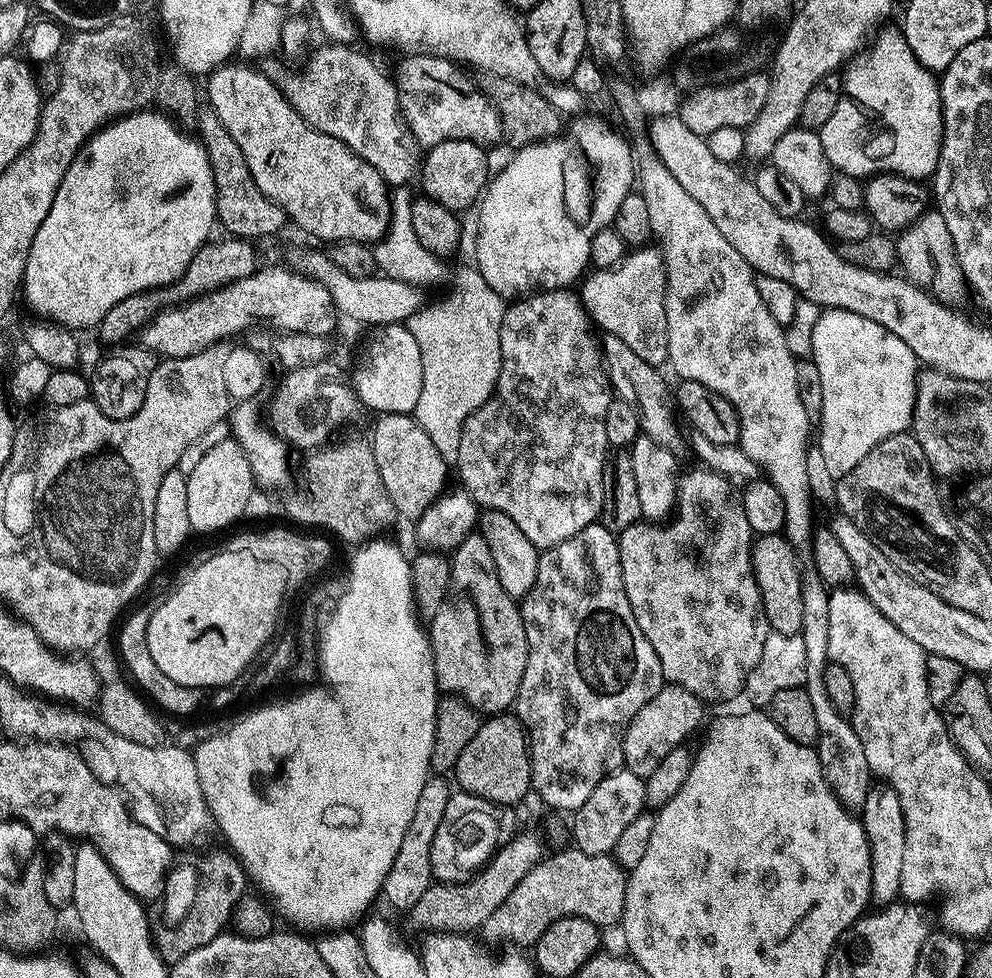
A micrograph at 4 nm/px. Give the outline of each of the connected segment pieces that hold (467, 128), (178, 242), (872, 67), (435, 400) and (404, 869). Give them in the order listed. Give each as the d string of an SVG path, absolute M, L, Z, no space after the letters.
M408 54L405 57L394 75L394 83L400 93L404 122L421 149L433 148L447 140L469 140L481 146L501 143L504 131L500 114L487 95L476 89L463 67L440 56Z
M139 110L127 113L99 128L84 141L79 154L72 159L58 190L54 194L54 202L50 202L50 214L42 218L42 226L34 234L34 242L30 246L30 254L26 258L26 270L22 281L24 300L33 308L35 315L40 318L60 324L64 328L95 329L102 322L106 310L110 306L118 306L122 298L130 298L130 294L145 292L151 288L160 288L163 284L172 284L190 266L194 254L203 244L209 243L213 235L212 227L217 227L216 219L216 175L210 166L208 150L195 135L187 136L185 129L177 121L163 111Z
M899 27L887 28L877 31L867 51L857 55L843 69L846 98L841 99L838 110L830 114L830 122L826 122L826 126L818 130L822 150L826 150L826 158L833 169L836 172L845 172L847 176L871 178L881 172L897 172L911 180L923 181L935 173L944 137L940 81L935 71L916 60L903 31Z
M404 186L397 187L395 191L391 193L392 198L392 217L388 223L388 229L386 234L381 237L380 240L375 241L372 253L376 259L377 265L390 277L395 280L401 280L402 282L410 282L417 286L425 286L424 284L444 284L449 280L453 284L452 293L449 294L445 300L440 300L437 304L429 303L427 306L421 307L419 312L414 313L406 325L411 334L418 340L418 347L422 354L422 370L424 374L422 376L422 394L419 395L418 404L414 413L416 420L422 426L422 430L426 430L426 434L430 434L430 440L438 446L438 450L443 454L444 459L452 462L455 461L458 454L458 442L460 441L460 435L462 434L462 426L466 422L466 418L470 418L470 414L474 414L474 410L478 410L478 406L482 406L492 396L492 392L496 389L496 383L498 382L498 374L500 373L500 331L502 330L502 318L504 317L504 310L506 307L505 297L500 296L493 288L486 282L486 278L482 278L480 269L475 266L469 266L469 268L452 268L448 269L441 257L434 255L430 250L426 250L426 246L422 246L422 242L418 242L418 234L414 234L414 218L412 217L412 202L414 199L413 193L408 193L409 189Z
M429 775L426 786L422 786L422 794L418 798L418 807L414 809L414 818L410 818L410 830L406 830L406 838L402 838L402 847L394 858L394 866L390 866L390 874L386 874L386 882L382 889L383 899L388 899L396 908L410 910L422 894L434 883L430 854L434 846L434 836L438 834L438 826L442 823L442 814L446 814L446 802L450 802L453 789L443 775Z

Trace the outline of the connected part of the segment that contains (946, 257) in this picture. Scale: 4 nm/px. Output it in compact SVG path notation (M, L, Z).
M925 210L917 216L909 228L895 237L896 254L903 275L919 288L930 289L941 302L956 302L966 293L964 272L960 269L960 259L956 257L956 247L946 228L946 218L938 210Z

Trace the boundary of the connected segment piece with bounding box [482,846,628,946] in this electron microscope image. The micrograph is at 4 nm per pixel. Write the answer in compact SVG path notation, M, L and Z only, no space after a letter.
M569 846L565 852L556 852L553 856L552 853L545 855L544 859L536 863L534 870L530 870L530 874L526 874L526 878L522 878L522 882L514 886L514 892L510 894L510 898L506 898L506 902L502 902L502 906L498 906L498 910L494 910L490 918L486 918L482 929L482 936L485 936L483 939L488 942L509 940L512 943L509 945L512 946L520 946L516 944L532 946L538 938L542 938L542 934L546 934L550 925L558 922L558 918L567 916L590 918L591 921L601 926L619 925L624 919L627 885L628 876L615 855L586 854L580 848Z

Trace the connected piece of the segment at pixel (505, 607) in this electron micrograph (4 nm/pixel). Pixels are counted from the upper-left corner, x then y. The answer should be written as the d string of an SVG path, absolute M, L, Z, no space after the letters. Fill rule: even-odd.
M479 531L470 533L451 553L452 581L448 597L444 599L442 610L431 617L430 639L432 657L439 691L444 694L461 696L464 701L481 714L504 714L515 705L522 674L526 674L528 661L528 643L524 619L520 617L520 604L506 594L502 582L498 580L498 570L494 566L494 557L490 555L490 545Z

